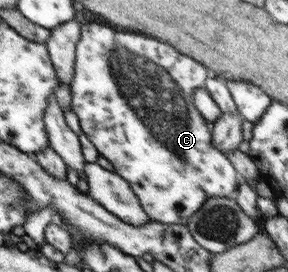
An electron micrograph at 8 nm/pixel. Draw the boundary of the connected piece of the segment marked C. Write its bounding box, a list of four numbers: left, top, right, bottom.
[71,21,239,225]

